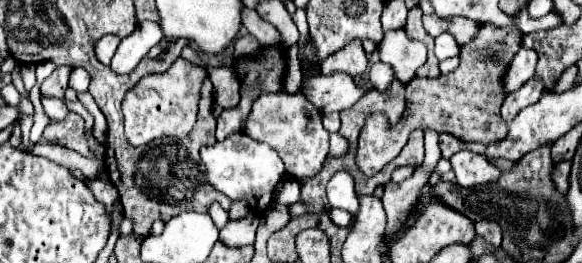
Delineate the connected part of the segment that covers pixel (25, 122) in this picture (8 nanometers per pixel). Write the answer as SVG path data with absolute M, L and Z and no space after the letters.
M19 117L21 134L22 134L22 143L27 150L30 150L33 147L33 143L30 141L30 130L31 123L33 123L33 117Z

